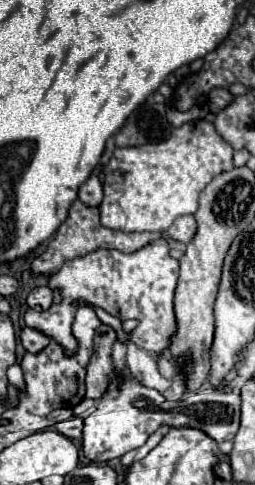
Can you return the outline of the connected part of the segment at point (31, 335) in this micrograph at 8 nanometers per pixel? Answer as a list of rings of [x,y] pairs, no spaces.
[[[25,327],[25,329],[21,331],[21,343],[23,343],[23,347],[25,347],[29,353],[37,355],[37,353],[41,353],[41,351],[51,343],[51,339],[45,337],[43,333],[35,331],[35,329]]]

